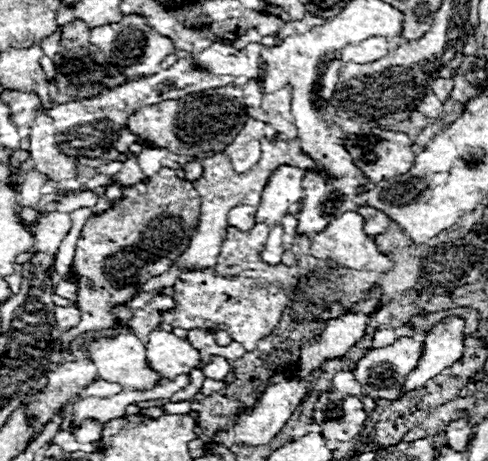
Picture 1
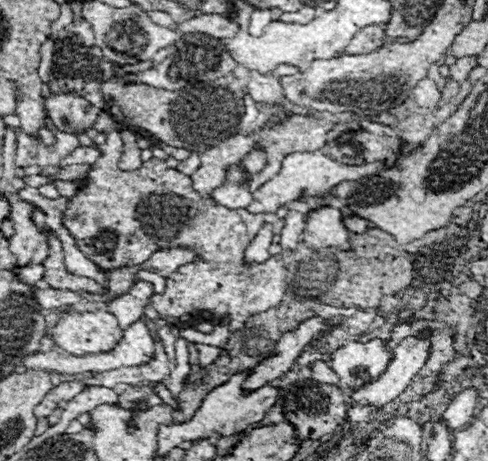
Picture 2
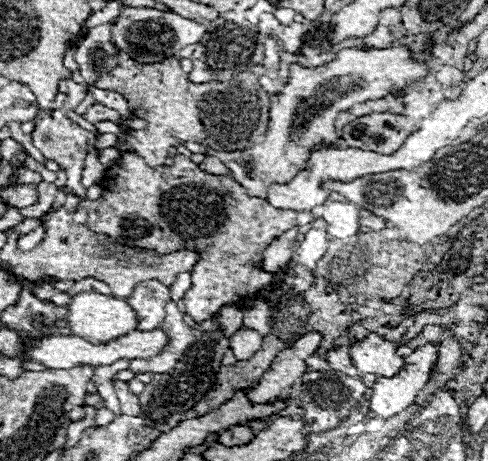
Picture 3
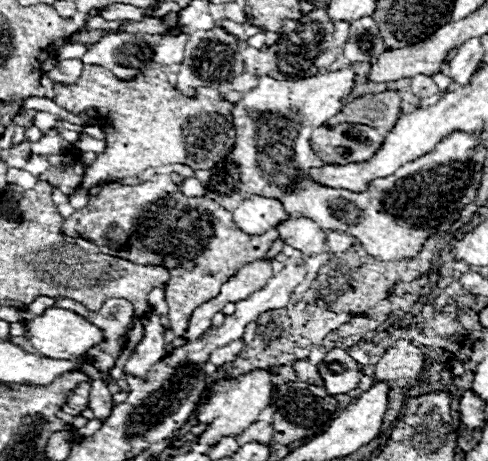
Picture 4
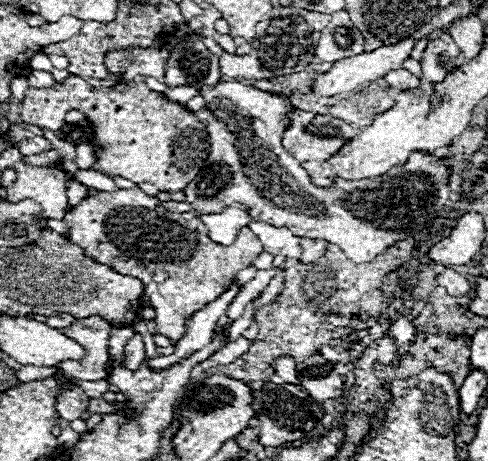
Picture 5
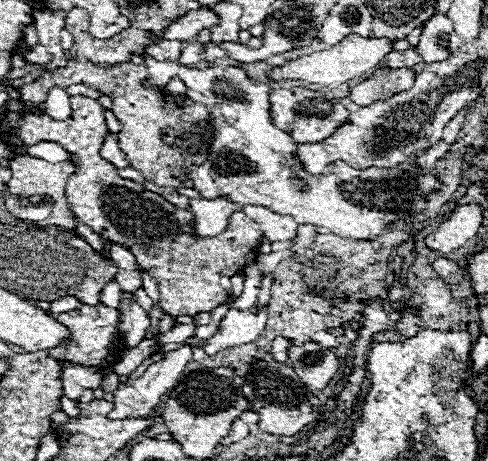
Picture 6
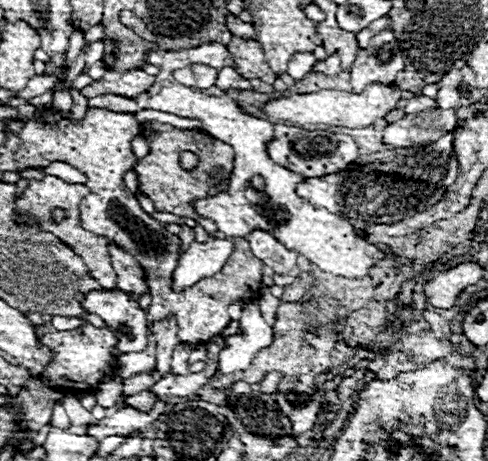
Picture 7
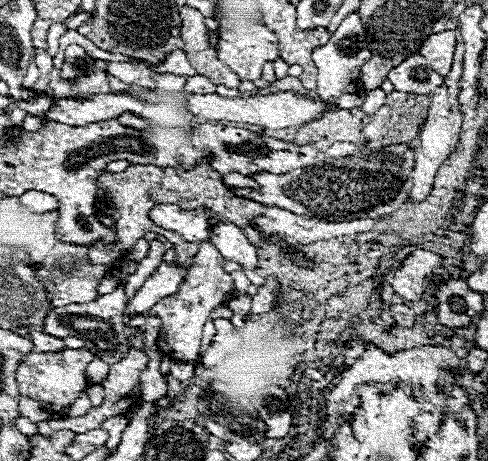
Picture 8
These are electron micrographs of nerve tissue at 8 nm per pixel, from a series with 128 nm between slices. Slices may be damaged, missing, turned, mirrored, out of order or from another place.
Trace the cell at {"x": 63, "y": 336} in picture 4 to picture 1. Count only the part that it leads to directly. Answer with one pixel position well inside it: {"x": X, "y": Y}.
{"x": 122, "y": 360}

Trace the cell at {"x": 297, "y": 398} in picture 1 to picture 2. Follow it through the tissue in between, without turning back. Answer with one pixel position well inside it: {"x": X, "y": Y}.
{"x": 228, "y": 411}

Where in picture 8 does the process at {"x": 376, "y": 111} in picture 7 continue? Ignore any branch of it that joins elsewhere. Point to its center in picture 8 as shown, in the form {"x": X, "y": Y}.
{"x": 279, "y": 110}

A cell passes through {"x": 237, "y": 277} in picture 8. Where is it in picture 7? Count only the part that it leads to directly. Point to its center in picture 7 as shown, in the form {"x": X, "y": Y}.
{"x": 269, "y": 306}

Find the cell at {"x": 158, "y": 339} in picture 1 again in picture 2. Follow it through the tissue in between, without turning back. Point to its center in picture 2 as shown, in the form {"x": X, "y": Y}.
{"x": 137, "y": 348}

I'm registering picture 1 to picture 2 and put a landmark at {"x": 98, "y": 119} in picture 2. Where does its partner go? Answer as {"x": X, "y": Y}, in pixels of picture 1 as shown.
{"x": 102, "y": 136}

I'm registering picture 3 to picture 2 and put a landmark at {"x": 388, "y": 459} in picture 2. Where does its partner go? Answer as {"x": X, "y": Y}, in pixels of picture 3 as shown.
{"x": 419, "y": 450}

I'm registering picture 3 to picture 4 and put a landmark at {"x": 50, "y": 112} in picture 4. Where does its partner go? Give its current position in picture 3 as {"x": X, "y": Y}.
{"x": 72, "y": 94}

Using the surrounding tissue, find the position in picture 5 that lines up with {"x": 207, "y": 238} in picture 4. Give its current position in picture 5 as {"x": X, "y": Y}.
{"x": 194, "y": 245}

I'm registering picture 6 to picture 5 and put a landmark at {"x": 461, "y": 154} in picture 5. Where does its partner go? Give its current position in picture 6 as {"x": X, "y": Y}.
{"x": 468, "y": 138}

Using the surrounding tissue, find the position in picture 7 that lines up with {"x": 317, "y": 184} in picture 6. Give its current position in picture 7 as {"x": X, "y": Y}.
{"x": 332, "y": 225}

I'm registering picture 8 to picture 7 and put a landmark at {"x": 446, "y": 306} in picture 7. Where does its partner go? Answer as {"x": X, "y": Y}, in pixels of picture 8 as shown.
{"x": 425, "y": 297}

